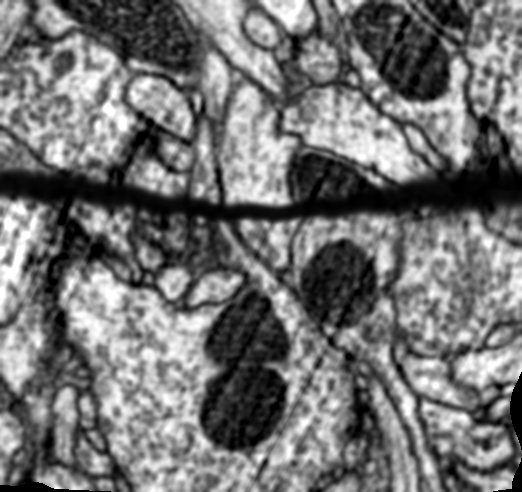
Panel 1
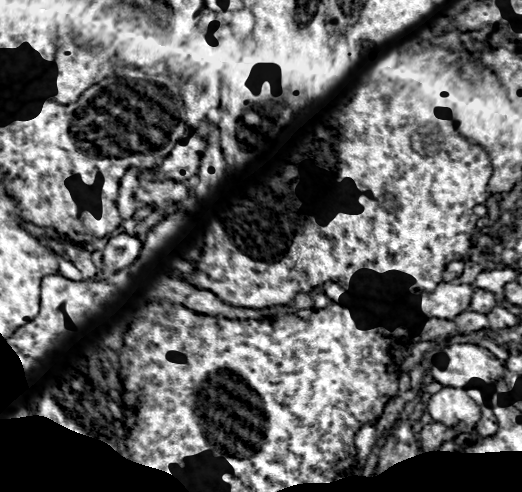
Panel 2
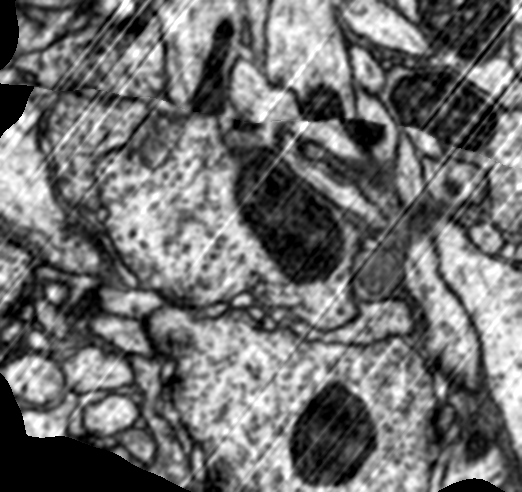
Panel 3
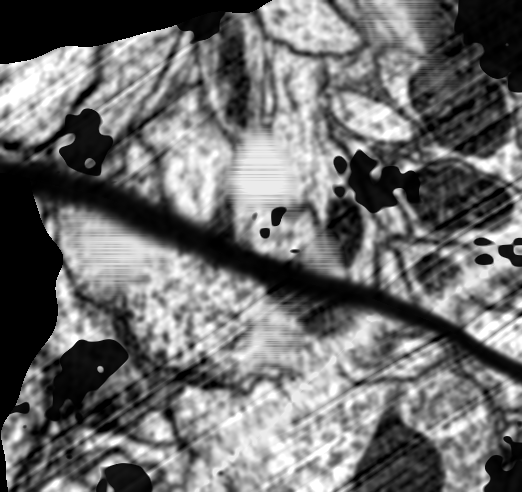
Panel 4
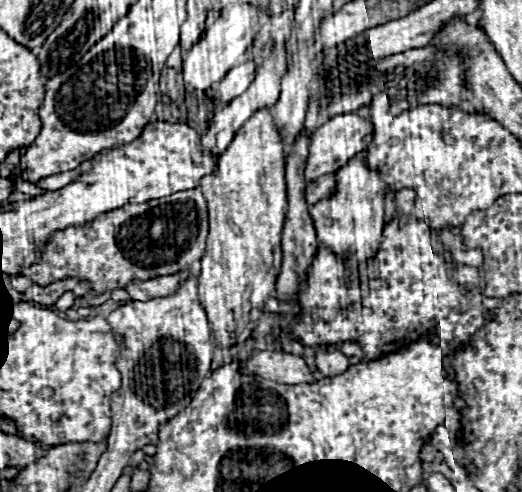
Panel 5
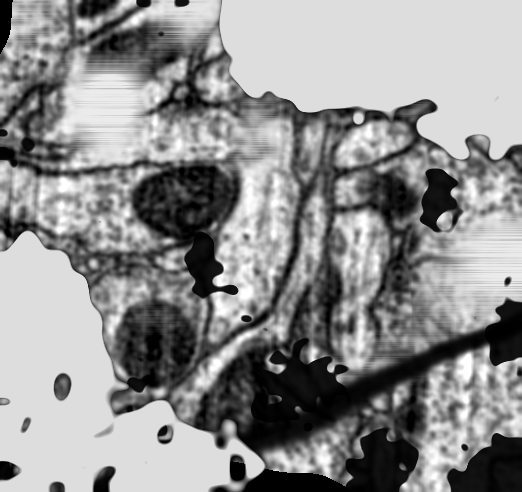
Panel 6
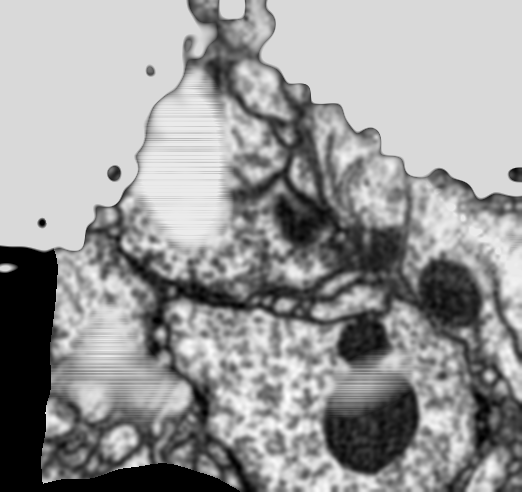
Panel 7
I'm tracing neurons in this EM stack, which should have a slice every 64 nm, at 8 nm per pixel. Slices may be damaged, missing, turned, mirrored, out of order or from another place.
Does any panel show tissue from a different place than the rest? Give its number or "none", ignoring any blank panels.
none

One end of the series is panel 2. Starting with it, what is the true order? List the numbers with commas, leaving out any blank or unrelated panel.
2, 3, 4, 7, 5, 1, 6

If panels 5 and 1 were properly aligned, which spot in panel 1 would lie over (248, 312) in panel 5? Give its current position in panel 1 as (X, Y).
(256, 225)

